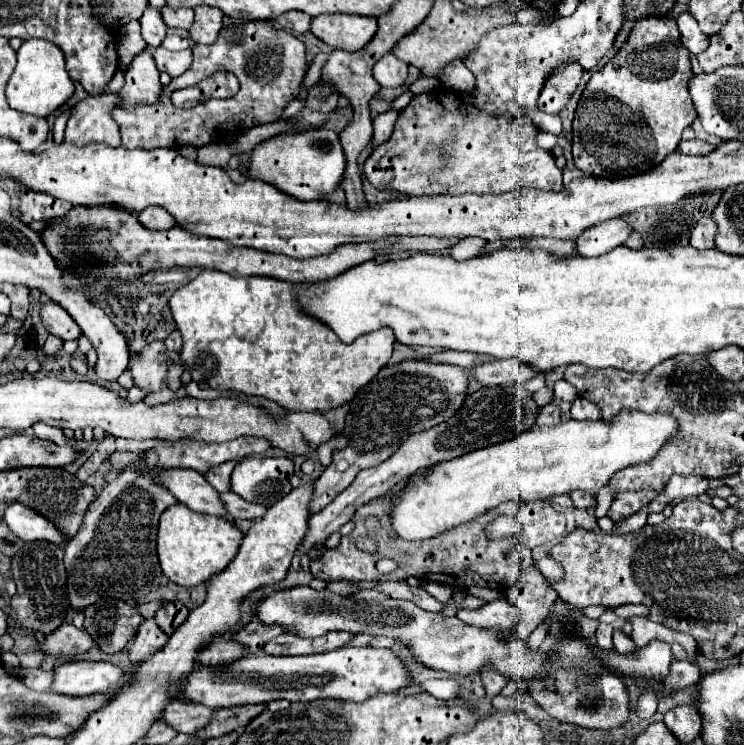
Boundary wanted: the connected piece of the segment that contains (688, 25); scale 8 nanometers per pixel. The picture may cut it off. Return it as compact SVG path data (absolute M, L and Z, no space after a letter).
M681 12L677 18L679 24L679 32L681 32L681 42L689 48L691 54L699 54L703 50L707 50L709 46L709 36L705 36L699 30L699 24L695 22L695 18L687 12Z

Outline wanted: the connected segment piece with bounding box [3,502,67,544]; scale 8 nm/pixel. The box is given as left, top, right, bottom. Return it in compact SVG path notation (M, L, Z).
M19 502L7 506L3 520L11 528L11 532L25 542L47 540L53 544L63 544L67 540L63 538L63 534L59 534L59 530L55 530L55 526L51 526L51 522L47 522L47 518L35 514L35 510L31 510L29 506L19 506Z

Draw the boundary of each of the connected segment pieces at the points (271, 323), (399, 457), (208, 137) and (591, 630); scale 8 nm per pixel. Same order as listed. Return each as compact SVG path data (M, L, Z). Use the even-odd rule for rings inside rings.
M203 270L195 280L191 280L189 284L181 286L173 296L171 296L171 314L177 322L177 328L179 332L183 334L183 348L179 352L183 364L189 368L191 372L191 378L195 382L205 382L211 390L233 390L233 392L239 392L239 394L247 394L247 396L259 396L259 398L267 398L267 400L273 400L277 402L281 408L285 410L305 410L305 412L313 412L313 410L331 410L331 408L337 408L337 406L343 406L347 402L351 402L351 396L355 396L359 392L361 386L365 386L367 382L371 382L371 378L389 362L391 358L391 352L393 352L393 332L389 328L381 328L379 332L369 332L369 334L363 334L361 338L357 338L353 344L343 344L335 334L333 330L329 330L325 324L321 324L319 320L315 318L309 318L305 316L297 302L295 302L295 284L291 282L281 282L281 280L275 280L275 278L261 278L261 276L245 276L245 278L235 278L235 276L229 276L229 274L223 274L219 270Z
M519 384L509 386L495 386L495 388L481 388L473 394L469 394L463 402L463 408L457 410L457 416L449 418L447 422L441 422L439 426L433 426L431 430L423 430L419 434L411 434L397 452L387 458L387 462L367 468L357 474L357 478L347 486L327 508L323 508L319 514L309 518L309 530L303 538L303 544L299 544L299 552L307 554L315 544L321 544L329 534L337 532L345 522L349 522L355 514L355 510L379 496L389 494L397 484L405 482L407 476L413 476L417 470L433 466L443 460L457 458L461 454L487 448L491 444L499 444L505 440L515 438L515 434L521 434L523 430L529 430L529 426L535 424L539 414L539 406L533 400L533 392Z
M251 20L243 24L225 26L219 32L215 44L211 46L195 44L191 52L193 52L193 64L185 74L173 78L171 84L163 88L163 94L159 96L157 104L139 106L135 110L125 110L117 106L111 112L113 120L121 128L121 138L125 148L145 148L145 150L175 148L177 150L183 144L193 144L199 148L211 142L223 142L229 136L243 134L253 126L275 122L281 118L285 106L297 96L299 84L309 68L305 60L305 44L297 40L293 34L265 20ZM217 70L233 72L239 78L241 88L233 98L209 100L207 104L189 110L175 108L171 104L169 98L175 90L191 86Z
M557 600L551 610L547 612L547 616L543 618L543 622L547 624L547 636L549 638L583 638L589 640L595 636L597 630L597 620L587 618L581 608L565 604L561 600Z

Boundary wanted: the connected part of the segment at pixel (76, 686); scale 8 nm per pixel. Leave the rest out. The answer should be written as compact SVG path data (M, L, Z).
M65 662L57 666L53 674L53 692L87 696L95 692L107 692L123 676L123 670L111 662Z

